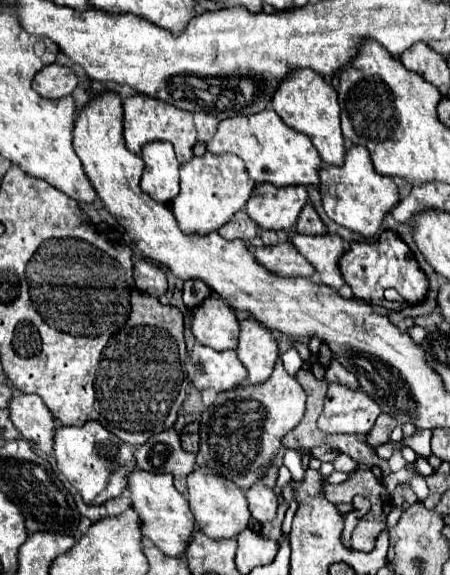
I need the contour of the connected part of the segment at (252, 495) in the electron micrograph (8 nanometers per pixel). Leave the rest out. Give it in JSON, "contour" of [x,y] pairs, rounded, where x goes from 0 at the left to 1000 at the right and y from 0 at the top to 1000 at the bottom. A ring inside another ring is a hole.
{"contour":[[[571,838],[562,842],[549,856],[549,873],[553,873],[553,887],[558,887],[558,897],[571,904],[571,908],[598,908],[611,901],[611,890],[616,890],[616,859],[593,849],[589,842]]]}

